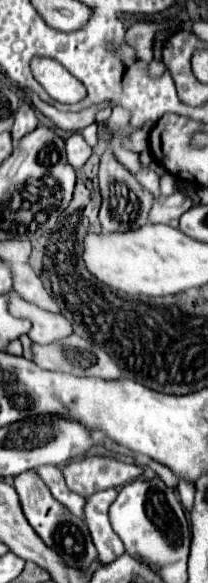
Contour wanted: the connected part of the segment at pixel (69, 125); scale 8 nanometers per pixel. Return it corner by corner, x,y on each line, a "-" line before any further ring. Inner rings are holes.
25,90
25,92
27,92
27,96
31,98
31,102
35,104
37,110
41,110
47,118
51,118
57,126
61,126
61,128
67,130
67,132
81,132
85,126
89,126
89,124
95,122
95,114
97,114
99,110
110,106
109,101
104,101
97,104
97,106
87,108
87,110
81,110
81,112
77,112
77,114
73,114
73,112
59,112
57,108
53,108
53,106
49,106
47,102
39,100
33,92
29,92
29,90

